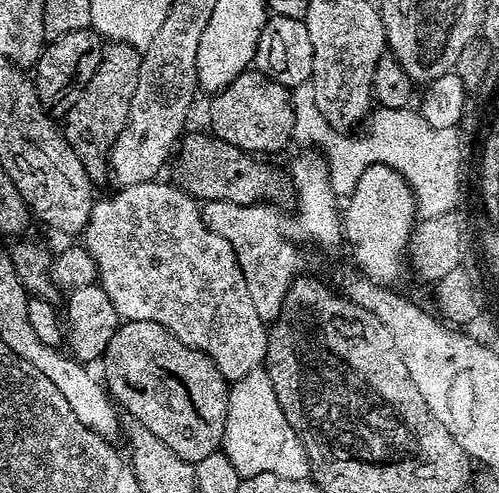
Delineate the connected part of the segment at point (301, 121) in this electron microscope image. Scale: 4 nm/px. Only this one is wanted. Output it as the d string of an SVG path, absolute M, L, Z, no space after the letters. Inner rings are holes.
M306 83L297 85L292 89L293 95L293 114L295 123L293 124L293 141L296 144L312 147L325 158L325 163L329 168L329 178L331 187L336 191L338 198L348 198L349 194L355 191L359 179L365 171L372 165L386 165L399 175L403 175L406 183L413 188L413 198L417 201L417 217L434 217L444 213L452 213L458 207L457 200L461 197L461 137L457 134L458 130L454 127L431 127L427 119L421 117L416 108L406 107L403 109L381 109L381 121L373 125L373 138L370 141L348 141L346 134L340 129L331 127L319 111L319 107L313 101L312 84Z

